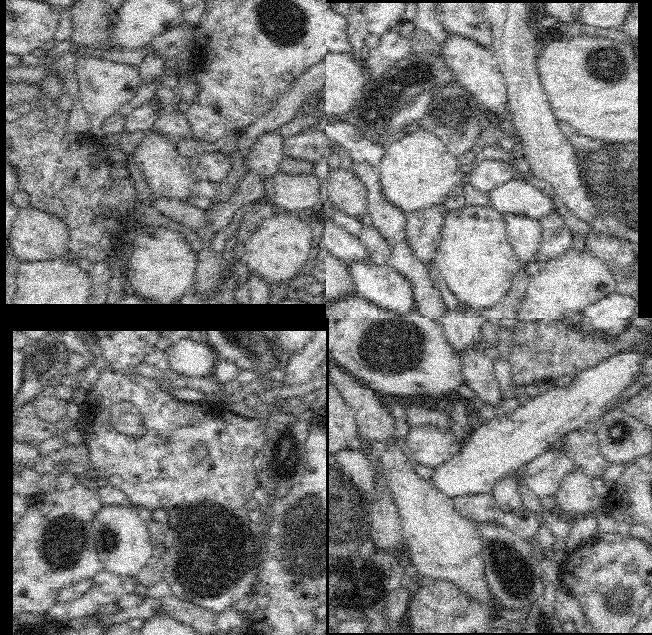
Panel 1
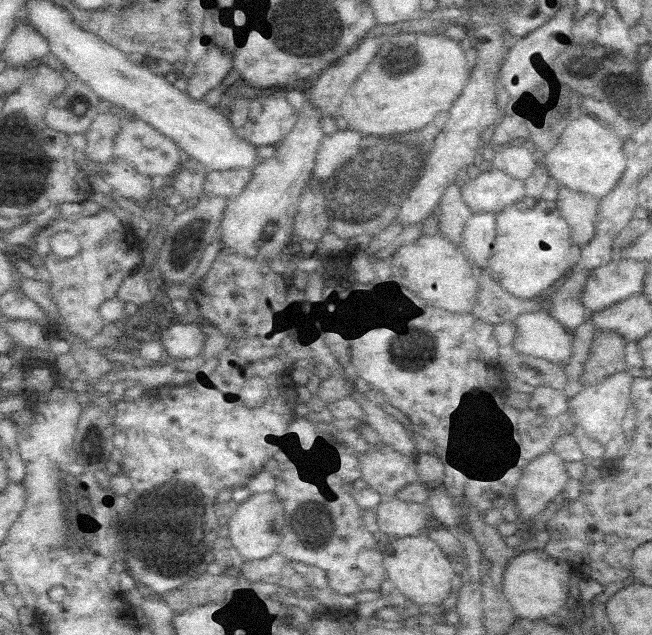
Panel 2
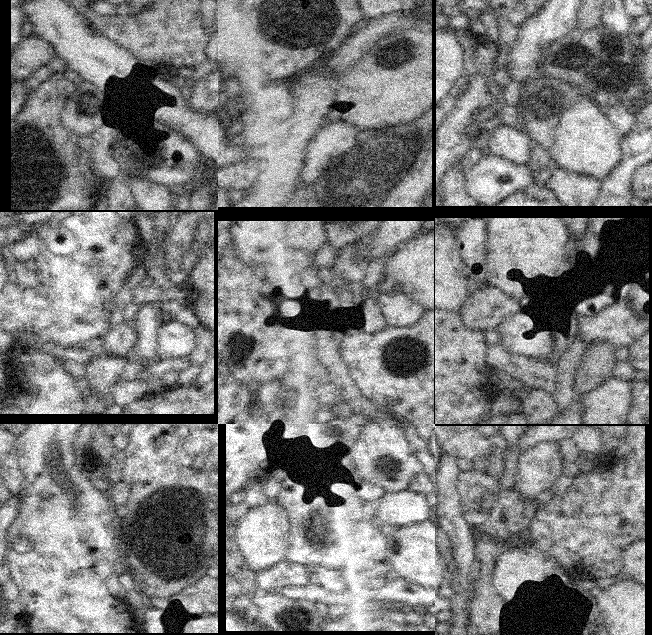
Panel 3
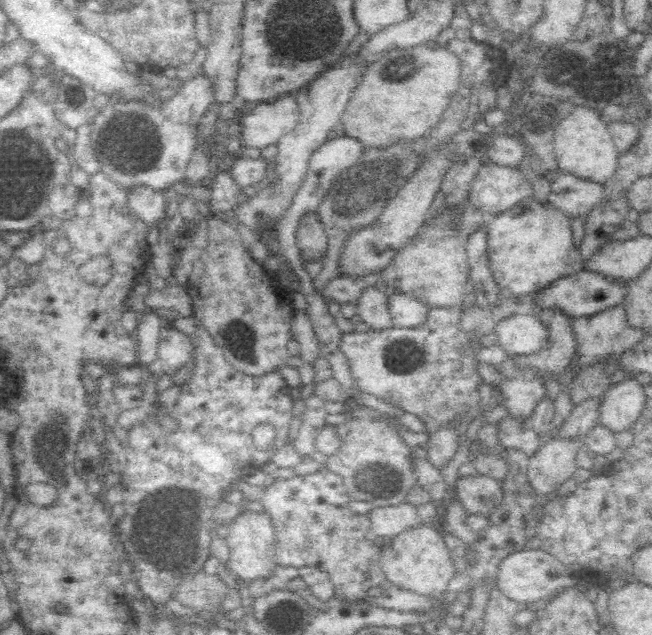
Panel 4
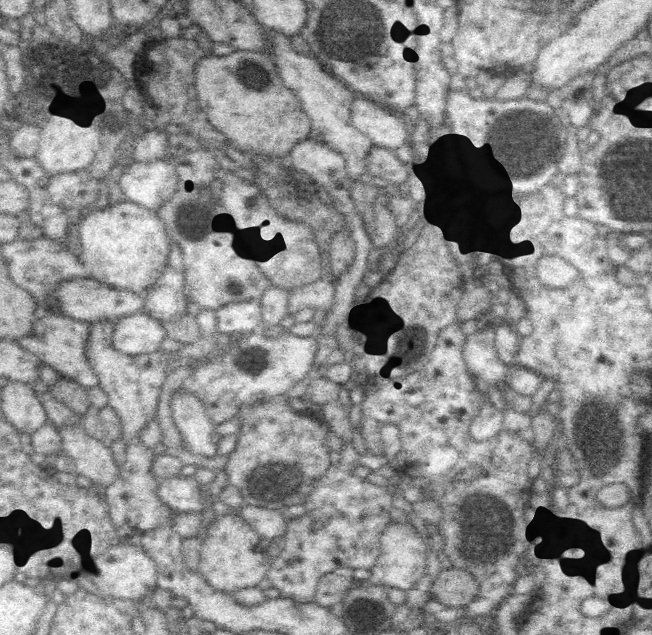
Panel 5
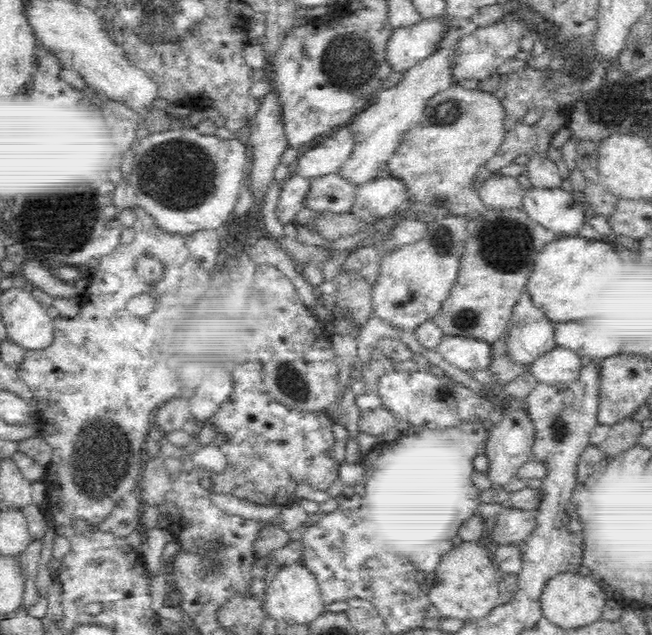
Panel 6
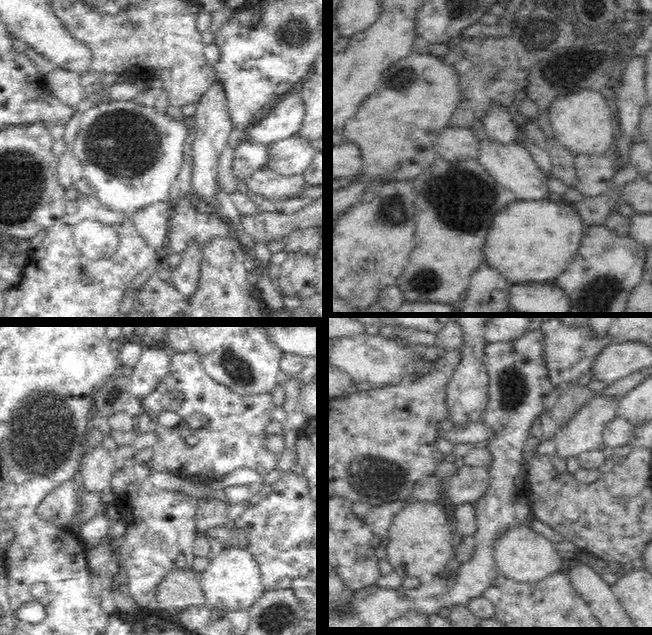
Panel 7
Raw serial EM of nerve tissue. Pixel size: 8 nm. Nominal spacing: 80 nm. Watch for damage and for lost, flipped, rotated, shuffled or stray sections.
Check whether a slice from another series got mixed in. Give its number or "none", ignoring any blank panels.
none

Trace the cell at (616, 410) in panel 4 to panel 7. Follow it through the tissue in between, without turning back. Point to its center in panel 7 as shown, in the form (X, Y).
(642, 404)

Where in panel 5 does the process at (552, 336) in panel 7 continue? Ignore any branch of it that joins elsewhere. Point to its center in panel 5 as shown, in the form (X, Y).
(58, 341)

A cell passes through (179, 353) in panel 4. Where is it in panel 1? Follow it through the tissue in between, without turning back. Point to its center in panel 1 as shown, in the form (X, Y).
(191, 359)

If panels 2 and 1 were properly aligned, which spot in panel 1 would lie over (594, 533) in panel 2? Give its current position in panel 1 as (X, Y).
(105, 207)

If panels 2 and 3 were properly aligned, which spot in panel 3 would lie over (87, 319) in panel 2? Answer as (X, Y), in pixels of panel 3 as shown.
(85, 315)

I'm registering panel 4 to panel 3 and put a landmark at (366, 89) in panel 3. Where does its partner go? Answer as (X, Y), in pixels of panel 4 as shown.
(371, 100)

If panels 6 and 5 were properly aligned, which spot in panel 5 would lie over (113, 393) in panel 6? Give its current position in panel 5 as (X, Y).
(586, 363)

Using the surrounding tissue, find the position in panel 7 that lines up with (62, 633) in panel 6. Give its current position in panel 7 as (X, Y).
(6, 612)

